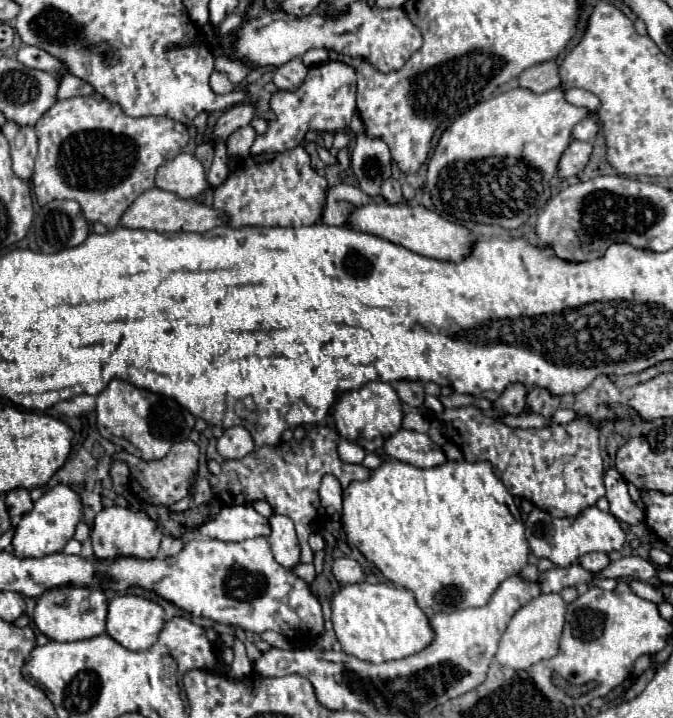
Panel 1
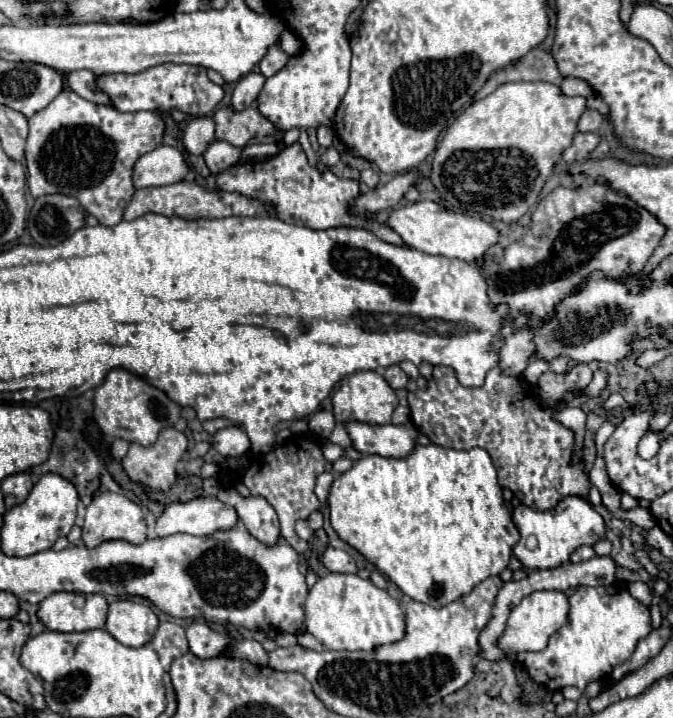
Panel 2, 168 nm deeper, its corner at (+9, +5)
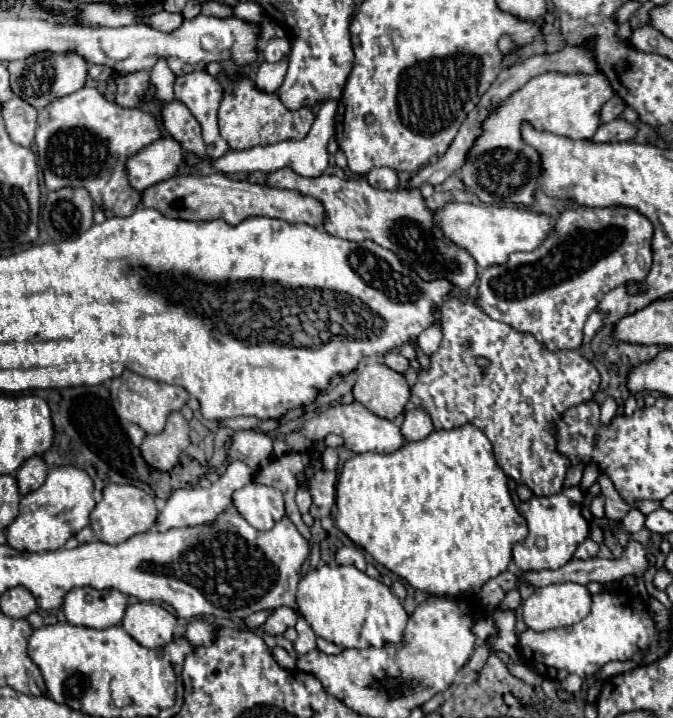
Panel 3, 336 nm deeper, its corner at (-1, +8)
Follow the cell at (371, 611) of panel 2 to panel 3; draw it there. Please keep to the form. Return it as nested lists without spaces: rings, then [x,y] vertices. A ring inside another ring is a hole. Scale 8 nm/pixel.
[[[322,564],[318,568],[308,570],[302,580],[298,582],[296,590],[296,604],[298,612],[304,616],[308,626],[314,630],[316,636],[322,636],[328,642],[334,642],[340,648],[382,648],[384,644],[398,644],[402,640],[408,614],[402,608],[400,600],[390,592],[388,586],[370,578],[366,572],[360,572],[354,566],[330,566]]]

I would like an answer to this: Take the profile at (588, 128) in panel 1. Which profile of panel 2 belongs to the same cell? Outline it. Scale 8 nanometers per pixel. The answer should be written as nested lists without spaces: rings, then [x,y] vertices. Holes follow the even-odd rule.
[[[586,109],[578,121],[578,131],[582,133],[588,133],[588,131],[596,131],[602,123],[602,115],[598,111],[592,111],[592,109]]]

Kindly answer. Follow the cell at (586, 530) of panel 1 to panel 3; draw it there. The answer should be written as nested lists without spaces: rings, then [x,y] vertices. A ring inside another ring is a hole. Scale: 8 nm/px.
[[[564,488],[558,494],[532,496],[528,502],[522,502],[520,512],[525,520],[530,520],[530,530],[528,530],[526,540],[514,544],[514,548],[512,548],[512,560],[514,560],[516,568],[520,568],[522,572],[546,570],[546,568],[556,570],[572,558],[576,546],[588,538],[588,530],[590,530],[590,524],[582,516],[582,506],[578,504],[578,502],[582,502],[582,496],[584,494],[580,488]]]

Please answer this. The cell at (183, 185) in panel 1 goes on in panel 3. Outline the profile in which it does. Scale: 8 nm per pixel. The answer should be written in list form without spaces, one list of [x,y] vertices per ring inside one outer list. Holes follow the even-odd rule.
[[[162,136],[130,156],[124,164],[128,182],[136,192],[172,178],[182,162],[182,146],[170,136]]]

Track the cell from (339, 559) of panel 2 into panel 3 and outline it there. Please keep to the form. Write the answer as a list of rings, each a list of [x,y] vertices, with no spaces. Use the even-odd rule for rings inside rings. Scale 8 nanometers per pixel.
[[[342,546],[338,552],[336,552],[336,562],[338,564],[352,564],[356,566],[358,570],[366,570],[366,560],[364,560],[364,554],[360,548],[348,548],[348,546]]]

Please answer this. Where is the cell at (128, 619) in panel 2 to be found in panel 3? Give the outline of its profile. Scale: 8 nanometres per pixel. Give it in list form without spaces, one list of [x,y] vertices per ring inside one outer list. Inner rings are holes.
[[[152,602],[130,604],[122,628],[142,646],[160,648],[174,638],[176,616]]]

